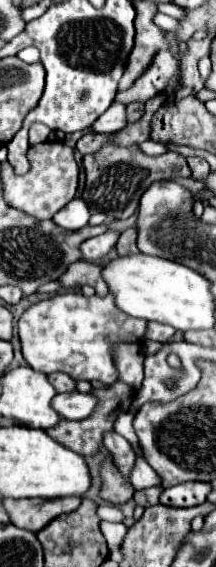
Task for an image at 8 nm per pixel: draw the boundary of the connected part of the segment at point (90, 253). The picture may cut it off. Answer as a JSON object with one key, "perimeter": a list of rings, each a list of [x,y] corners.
{"perimeter":[[[108,229],[106,233],[84,241],[82,243],[82,255],[84,255],[84,259],[100,259],[100,257],[108,255],[108,251],[116,245],[118,237],[120,237],[118,231],[110,231]]]}

